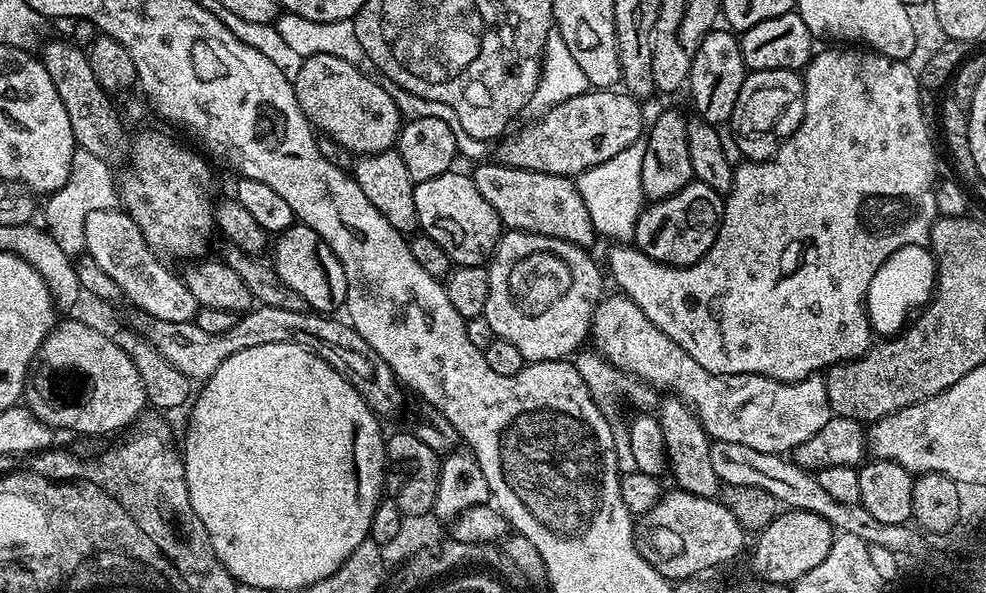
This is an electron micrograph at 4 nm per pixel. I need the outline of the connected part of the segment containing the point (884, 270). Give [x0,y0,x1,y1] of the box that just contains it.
[865,244,938,338]

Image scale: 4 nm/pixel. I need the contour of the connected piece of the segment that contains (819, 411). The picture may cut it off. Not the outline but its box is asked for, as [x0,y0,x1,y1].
[590,294,834,453]

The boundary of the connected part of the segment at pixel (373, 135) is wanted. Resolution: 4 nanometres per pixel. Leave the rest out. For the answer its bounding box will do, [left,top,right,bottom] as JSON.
[294,54,402,157]

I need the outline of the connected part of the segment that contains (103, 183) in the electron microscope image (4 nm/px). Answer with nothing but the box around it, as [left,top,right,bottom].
[42,149,119,256]

